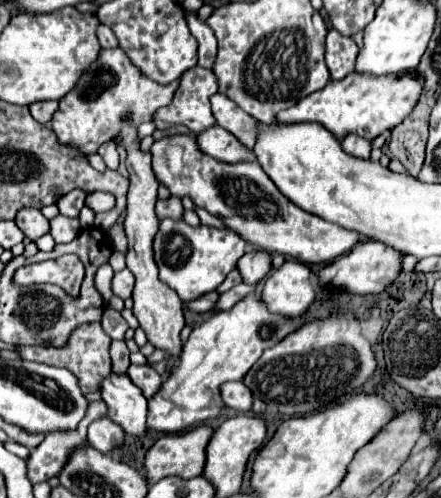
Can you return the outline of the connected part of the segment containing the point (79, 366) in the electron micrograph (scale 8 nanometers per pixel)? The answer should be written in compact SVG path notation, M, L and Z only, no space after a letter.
M83 324L79 326L65 348L53 348L53 346L21 346L19 352L23 356L23 360L35 360L35 362L43 362L43 364L51 364L51 366L61 366L71 370L81 386L83 394L95 392L99 390L99 382L111 374L111 358L109 358L109 346L111 346L111 338L103 332L101 324Z

